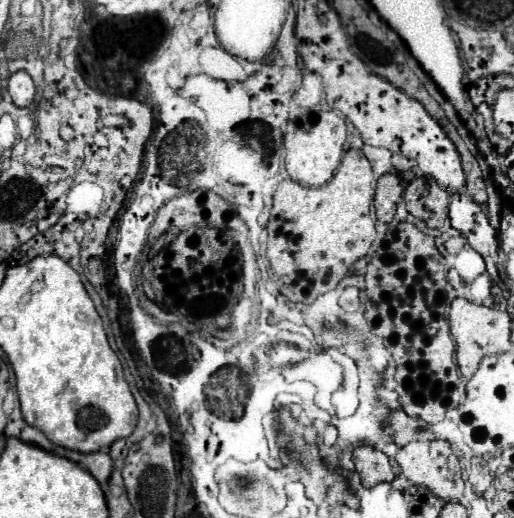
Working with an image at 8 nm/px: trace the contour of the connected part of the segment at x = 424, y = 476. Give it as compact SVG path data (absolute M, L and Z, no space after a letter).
M446 441L408 443L398 451L396 463L400 465L406 479L410 479L416 485L428 487L434 495L438 495L438 497L442 497L446 501L458 501L462 497L464 481L462 481L460 463L458 463L458 457L452 453L452 449L450 449L450 445Z

